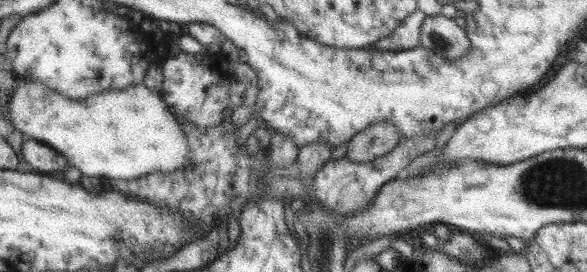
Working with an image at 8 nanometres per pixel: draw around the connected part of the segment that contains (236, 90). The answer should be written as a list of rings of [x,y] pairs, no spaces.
[[[180,51],[175,55],[168,54],[167,60],[160,67],[164,76],[160,92],[165,104],[169,106],[171,112],[183,116],[196,128],[212,128],[221,124],[226,120],[225,108],[253,107],[260,92],[260,81],[256,71],[242,61],[239,63],[229,61],[217,72],[210,67],[201,66],[200,54]]]

